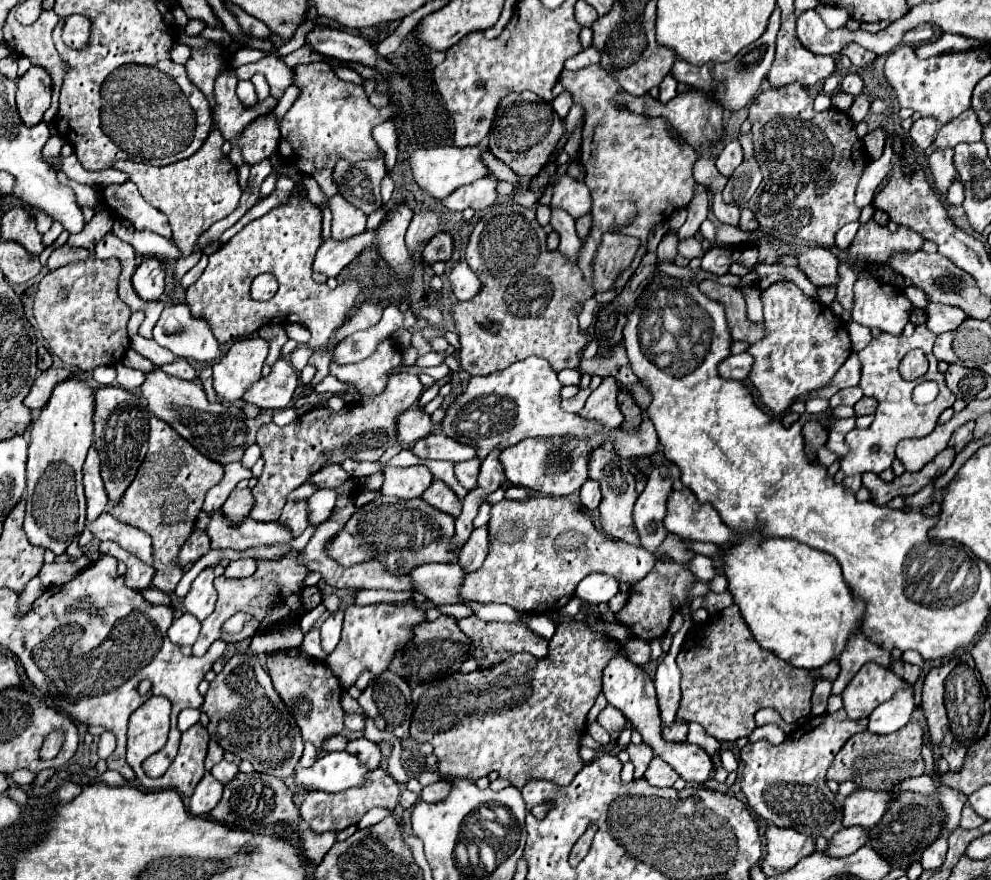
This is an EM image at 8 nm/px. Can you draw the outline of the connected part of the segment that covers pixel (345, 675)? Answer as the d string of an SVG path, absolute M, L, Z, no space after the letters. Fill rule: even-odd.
M401 603L401 605L351 605L345 609L345 623L343 623L343 633L341 641L335 647L335 651L327 657L325 663L337 673L341 685L347 689L357 681L363 669L369 669L373 675L387 671L389 661L393 659L393 653L401 649L401 645L409 643L409 629L413 625L425 621L423 611L415 609L411 603Z

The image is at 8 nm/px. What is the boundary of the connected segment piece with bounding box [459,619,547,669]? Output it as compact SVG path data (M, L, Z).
M459 621L461 631L471 639L477 641L475 645L481 647L481 657L475 657L479 669L489 669L493 665L503 663L509 655L519 651L531 653L533 657L547 655L547 641L535 635L523 623L501 623L501 621Z

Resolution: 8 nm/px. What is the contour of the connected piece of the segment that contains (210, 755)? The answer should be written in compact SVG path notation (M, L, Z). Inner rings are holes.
M209 741L209 751L207 751L207 759L205 759L205 769L211 771L211 767L215 763L219 763L223 759L223 749L215 743L215 741Z

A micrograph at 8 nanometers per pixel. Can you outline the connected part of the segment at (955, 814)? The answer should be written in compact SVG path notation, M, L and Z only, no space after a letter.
M933 775L935 781L939 783L939 801L941 801L941 807L943 811L947 813L947 823L945 823L945 829L951 831L951 829L957 829L959 827L959 819L961 819L961 809L963 805L967 803L967 797L951 787L947 787L945 783L941 783L941 779L937 775Z

